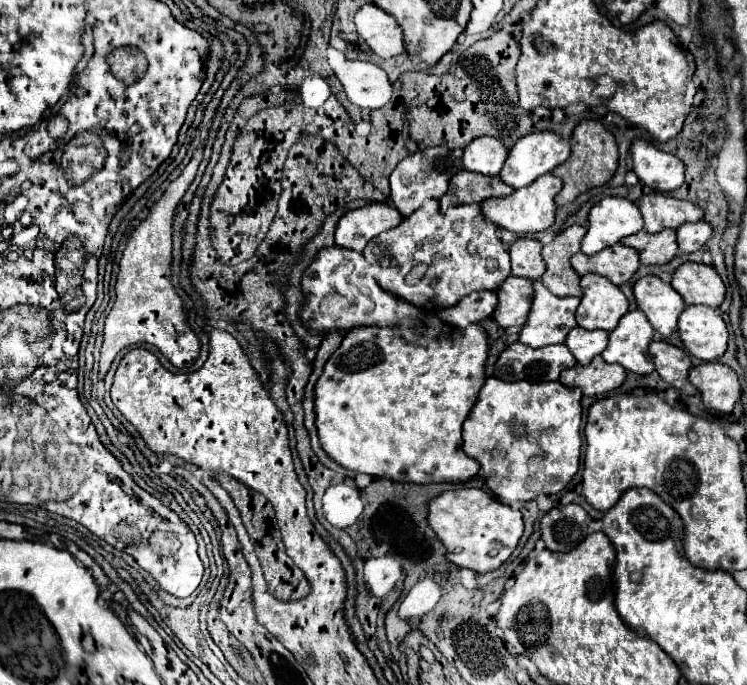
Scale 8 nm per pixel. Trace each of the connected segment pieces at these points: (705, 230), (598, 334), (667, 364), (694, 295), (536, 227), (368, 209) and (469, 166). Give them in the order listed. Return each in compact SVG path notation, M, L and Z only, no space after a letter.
M688 222L688 224L682 224L680 230L676 230L676 234L678 234L680 252L688 254L704 248L704 244L712 236L712 228L708 222Z
M580 326L572 328L566 338L566 346L580 364L590 364L594 356L602 354L606 344L608 344L606 330L586 330Z
M654 340L648 348L648 354L656 366L656 372L660 374L660 378L664 382L676 386L688 378L692 360L684 350L672 346L668 342L662 342L662 340Z
M684 262L672 276L672 288L686 304L704 304L718 308L724 300L726 286L712 266L698 262Z
M554 174L540 176L540 180L536 180L536 184L528 186L528 188L520 188L514 194L504 196L504 198L490 198L490 200L482 202L482 212L488 220L498 224L500 228L506 228L516 234L536 234L554 224L554 216L556 216L554 196L560 190L562 190L562 180L558 176L554 176Z
M368 204L352 210L340 218L336 228L336 246L362 252L366 244L384 230L390 230L402 222L402 214L388 204Z
M480 136L464 148L462 164L470 172L496 176L500 174L506 158L508 158L508 148L500 140L492 136Z

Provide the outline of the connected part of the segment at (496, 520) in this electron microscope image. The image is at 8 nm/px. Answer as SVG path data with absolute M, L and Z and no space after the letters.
M480 488L448 490L440 494L430 504L428 522L440 540L444 540L444 546L448 548L446 558L460 568L470 568L480 574L496 570L502 562L506 562L524 532L520 510L498 502L494 496Z

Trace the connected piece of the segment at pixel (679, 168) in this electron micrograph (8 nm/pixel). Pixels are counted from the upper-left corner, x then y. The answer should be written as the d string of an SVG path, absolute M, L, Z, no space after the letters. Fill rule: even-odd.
M642 138L632 142L630 152L634 156L634 172L652 190L672 192L684 184L684 162L674 154L662 152Z

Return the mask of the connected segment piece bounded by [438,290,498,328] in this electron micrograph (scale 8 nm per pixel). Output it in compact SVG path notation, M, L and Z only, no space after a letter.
M486 290L486 292L474 292L460 300L460 304L452 308L444 308L444 312L438 312L438 316L444 322L450 322L458 328L464 328L474 322L482 322L484 318L490 318L492 312L498 306L498 292Z

